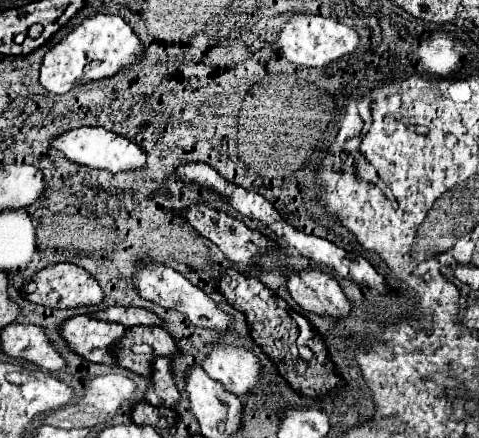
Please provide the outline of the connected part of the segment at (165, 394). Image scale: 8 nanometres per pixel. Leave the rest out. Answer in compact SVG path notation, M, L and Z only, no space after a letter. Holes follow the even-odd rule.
M156 357L152 361L152 385L146 389L146 401L156 407L174 407L180 399L180 393L170 375L170 359ZM156 373L156 375L154 375Z

